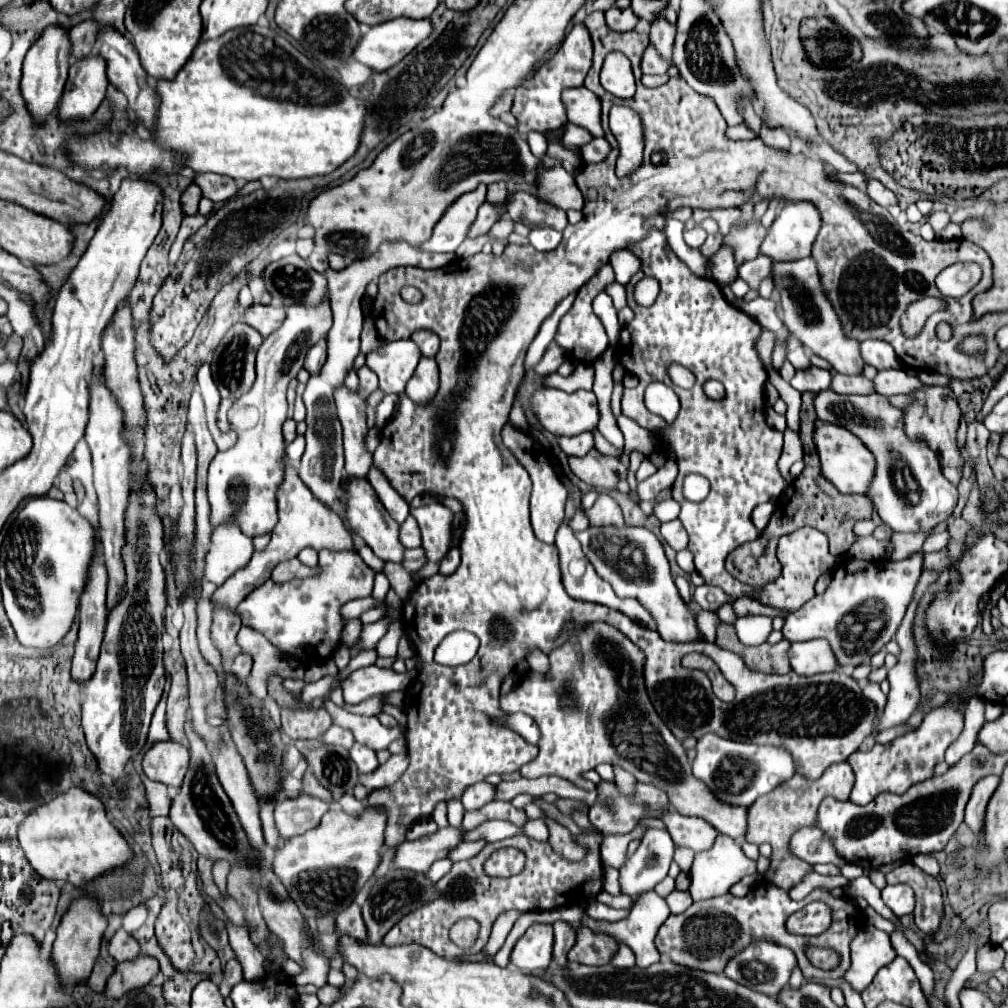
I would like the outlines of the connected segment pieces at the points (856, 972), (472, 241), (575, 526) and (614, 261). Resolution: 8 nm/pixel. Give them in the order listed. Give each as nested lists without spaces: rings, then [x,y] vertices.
[[[866,926],[856,934],[850,946],[850,986],[864,990],[876,976],[876,972],[896,958],[890,936],[874,926]]]
[[[486,234],[480,236],[480,238],[466,238],[466,240],[460,244],[460,248],[456,250],[456,256],[458,256],[458,258],[474,256],[474,254],[478,254],[478,252],[482,250],[482,246],[484,246],[486,242],[494,242],[494,240],[490,240]]]
[[[580,500],[580,508],[577,508],[575,515],[573,516],[573,518],[569,523],[569,526],[575,533],[586,530],[589,527],[589,525],[590,523],[588,522],[588,518],[586,518],[586,515],[581,509],[581,500]]]
[[[620,250],[620,252],[612,254],[610,264],[612,264],[614,272],[616,272],[616,282],[620,282],[620,284],[628,284],[630,278],[632,278],[632,276],[640,270],[640,266],[642,266],[640,258],[638,258],[634,252],[630,252],[630,250]]]

